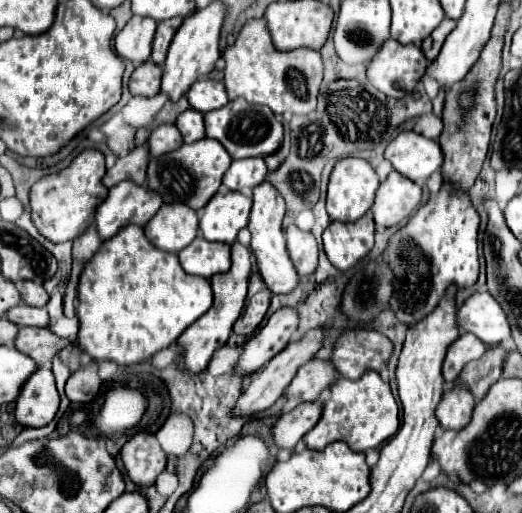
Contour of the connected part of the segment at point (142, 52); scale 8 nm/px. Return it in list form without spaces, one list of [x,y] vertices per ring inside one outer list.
[[[131,17],[131,21],[117,33],[115,51],[121,59],[129,59],[133,65],[141,65],[151,57],[151,41],[157,23],[149,17]]]

